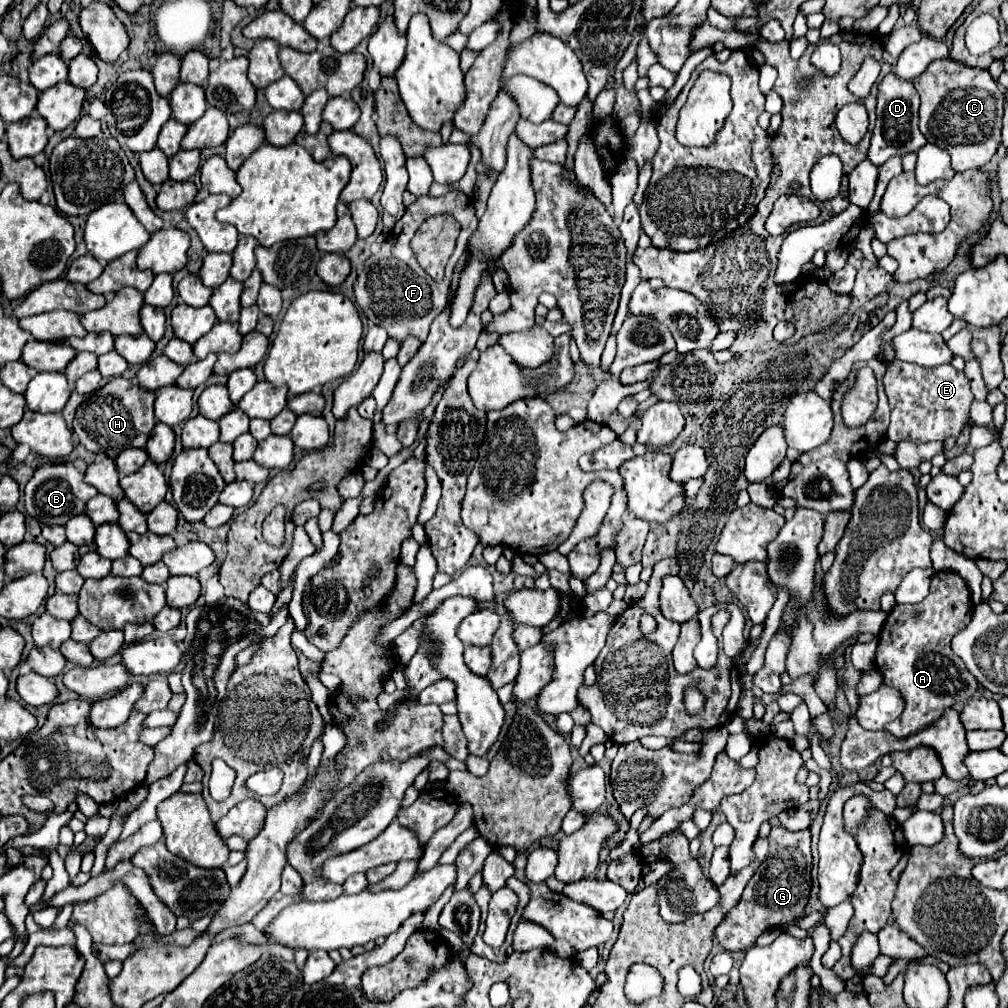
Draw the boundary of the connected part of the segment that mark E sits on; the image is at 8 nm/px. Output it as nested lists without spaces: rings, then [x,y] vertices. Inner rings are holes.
[[[891,360],[883,376],[883,386],[891,406],[891,424],[887,432],[889,440],[945,440],[949,436],[959,436],[963,426],[969,422],[969,406],[973,402],[973,392],[969,388],[967,376],[955,370],[951,364],[943,364],[937,368],[919,368],[917,364]]]

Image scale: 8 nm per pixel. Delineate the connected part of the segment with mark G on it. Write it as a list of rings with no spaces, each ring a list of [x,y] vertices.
[[[775,824],[771,826],[769,834],[767,860],[757,868],[755,876],[749,880],[739,904],[715,928],[715,938],[729,952],[747,950],[755,946],[755,940],[765,930],[799,920],[803,916],[809,892],[811,892],[811,834],[809,830],[791,832],[781,824]]]

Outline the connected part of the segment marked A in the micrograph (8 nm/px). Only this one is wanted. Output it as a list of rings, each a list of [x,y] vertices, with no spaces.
[[[937,572],[931,578],[931,592],[923,602],[895,604],[887,614],[879,634],[875,668],[883,676],[883,684],[897,688],[905,700],[901,716],[885,726],[887,732],[907,738],[933,724],[943,714],[943,708],[965,704],[975,694],[977,680],[951,650],[953,636],[969,624],[971,616],[973,600],[969,586],[955,572]]]

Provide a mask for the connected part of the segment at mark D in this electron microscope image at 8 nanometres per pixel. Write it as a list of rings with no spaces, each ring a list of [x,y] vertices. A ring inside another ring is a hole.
[[[889,72],[879,82],[879,94],[877,94],[877,124],[873,130],[871,146],[869,146],[869,162],[875,166],[881,166],[891,156],[899,154],[905,156],[909,152],[917,152],[927,140],[919,130],[919,96],[913,88],[913,82],[897,78],[893,72]]]

